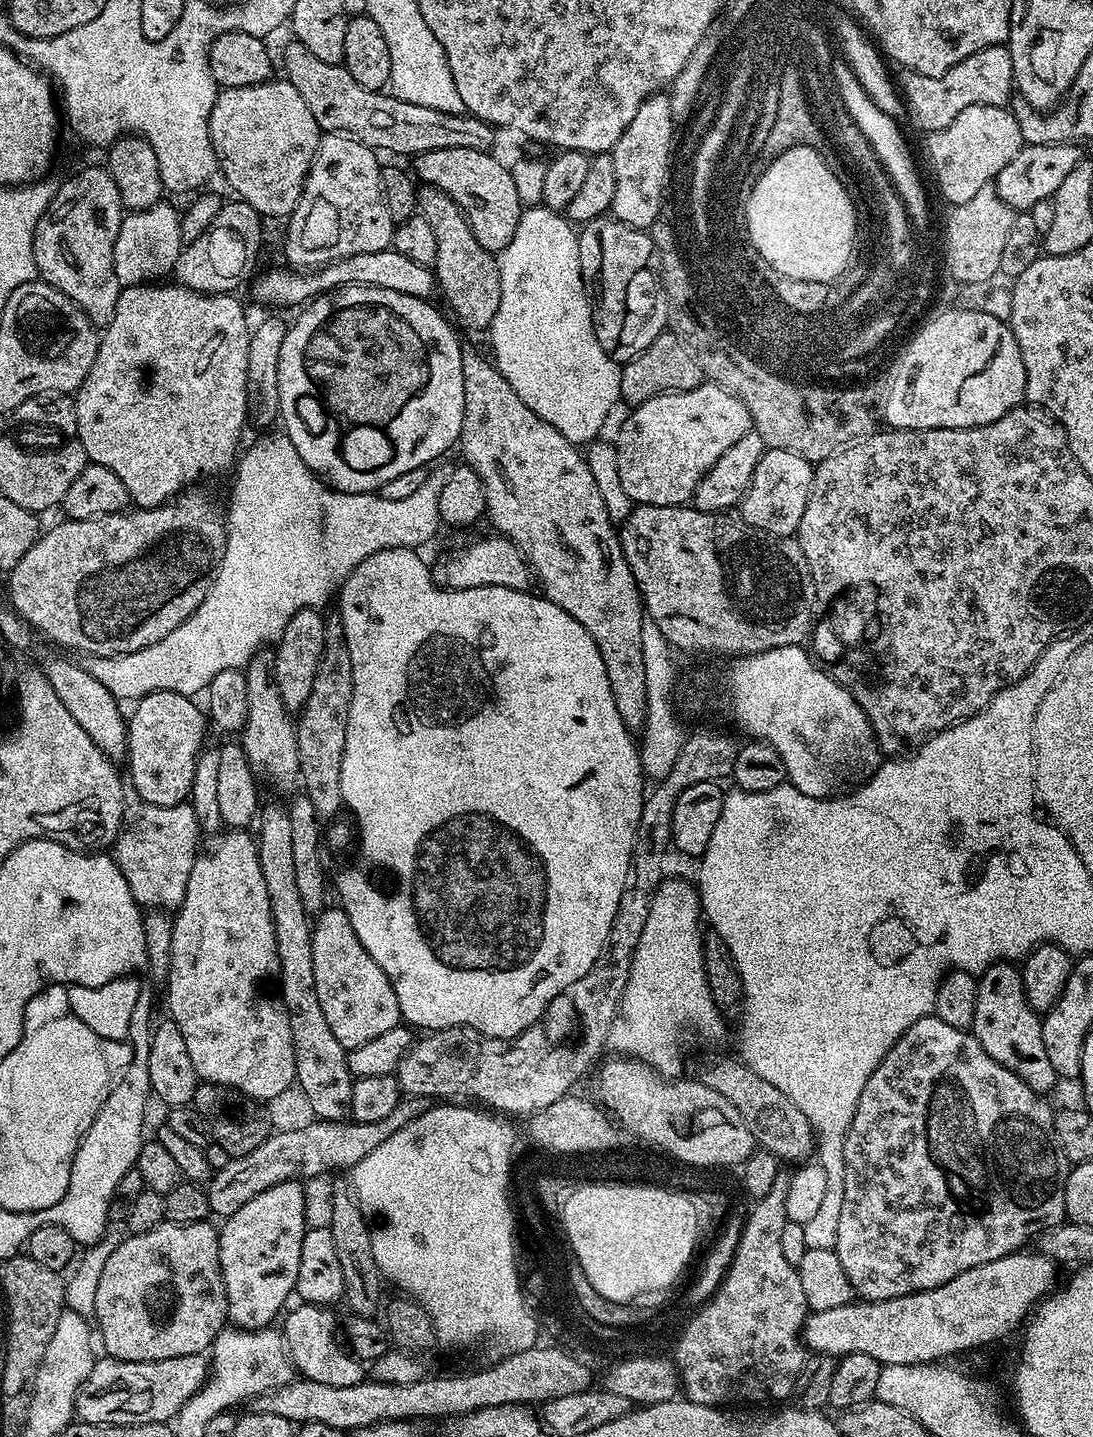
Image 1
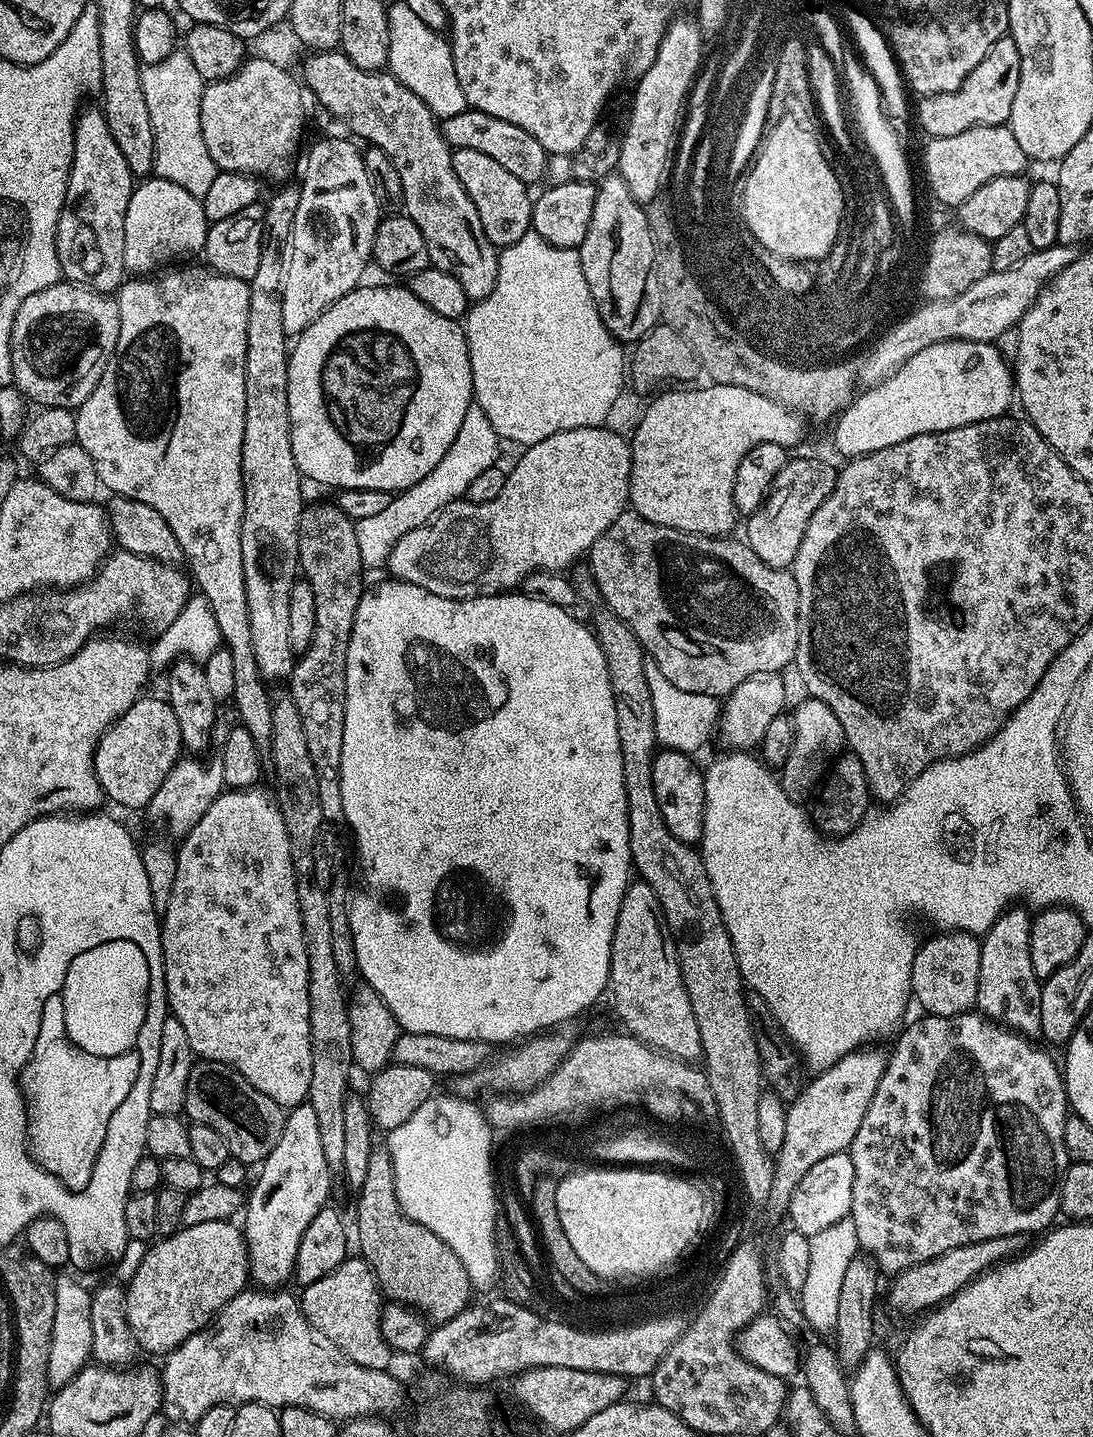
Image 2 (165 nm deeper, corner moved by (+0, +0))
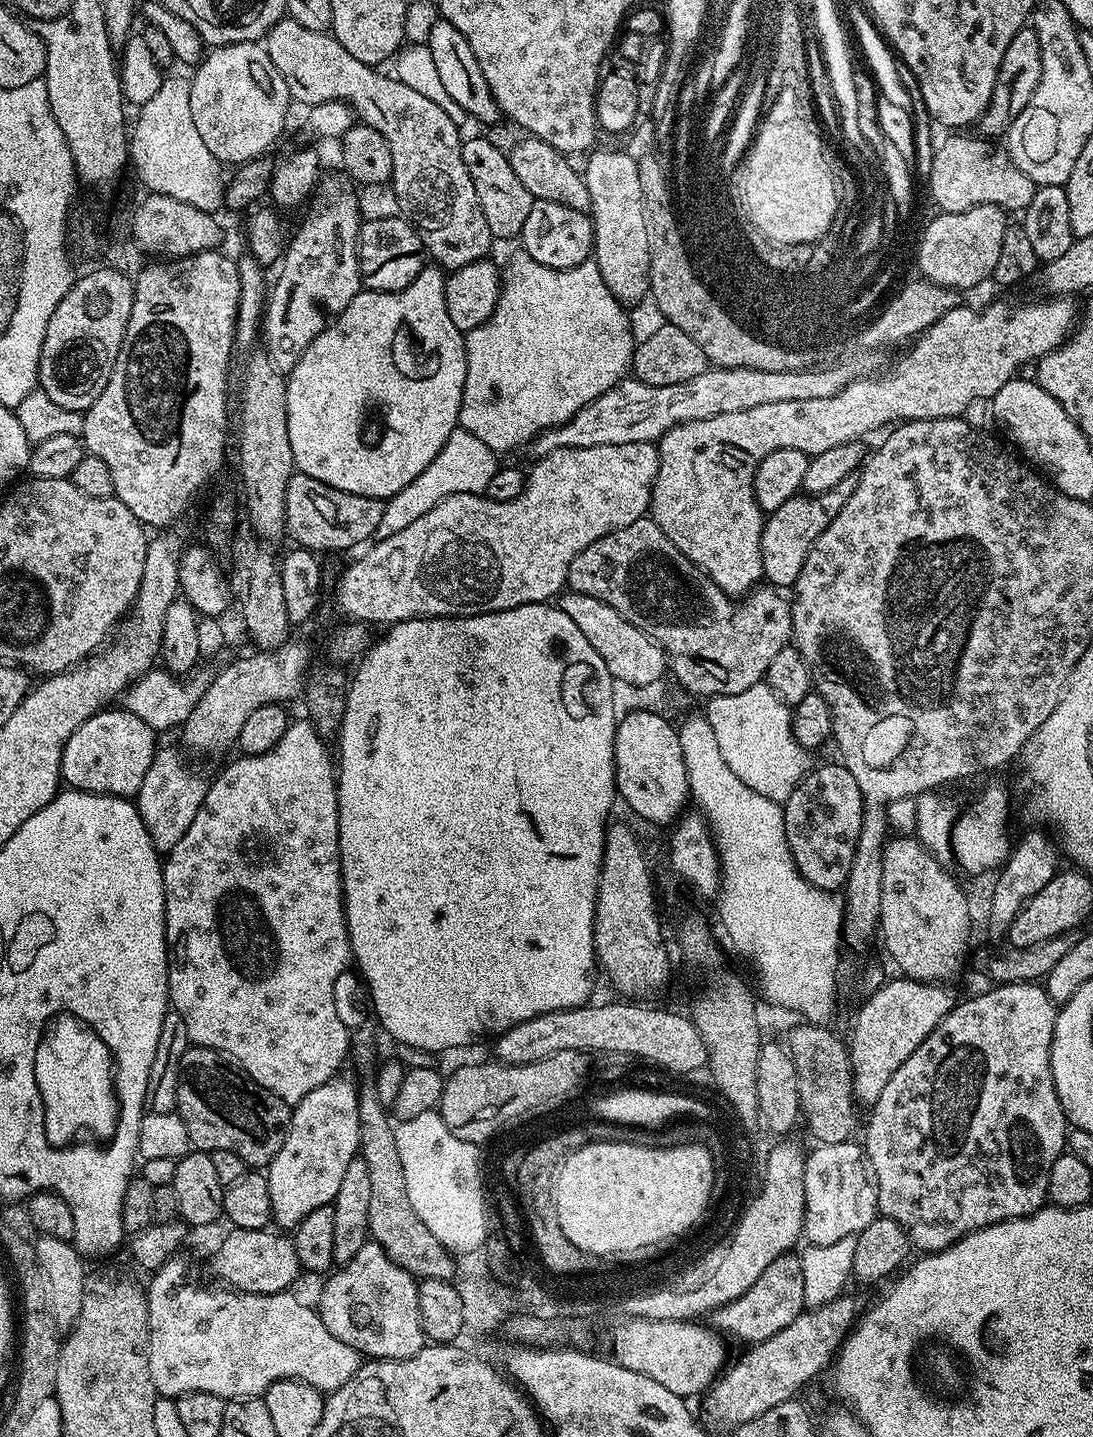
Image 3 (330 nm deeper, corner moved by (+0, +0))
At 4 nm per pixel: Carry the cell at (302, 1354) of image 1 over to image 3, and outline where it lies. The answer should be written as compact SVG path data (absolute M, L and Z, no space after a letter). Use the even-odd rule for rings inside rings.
M366 1242L350 1262L339 1265L327 1277L324 1289L320 1292L318 1311L326 1330L346 1342L361 1357L374 1360L405 1360L414 1358L418 1350L426 1346L426 1337L418 1314L418 1280L402 1266L398 1266L386 1254L386 1250L375 1242Z

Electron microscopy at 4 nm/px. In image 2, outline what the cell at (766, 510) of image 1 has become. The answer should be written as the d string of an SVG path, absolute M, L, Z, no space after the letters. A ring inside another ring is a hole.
M800 456L797 460L795 457L789 459L786 466L782 466L764 504L747 517L746 542L754 554L766 562L766 566L791 569L798 554L798 546L802 546L802 534L806 534L806 526L810 518L814 518L814 510L818 510L818 506L822 506L822 502L826 502L834 490L837 471L837 465L827 464L816 456Z

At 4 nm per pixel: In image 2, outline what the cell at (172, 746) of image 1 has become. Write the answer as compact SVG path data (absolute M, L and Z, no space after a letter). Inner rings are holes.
M145 694L104 731L92 757L105 797L124 808L144 810L181 756L180 731L174 710L170 710L167 699L160 697L159 700L156 696Z

